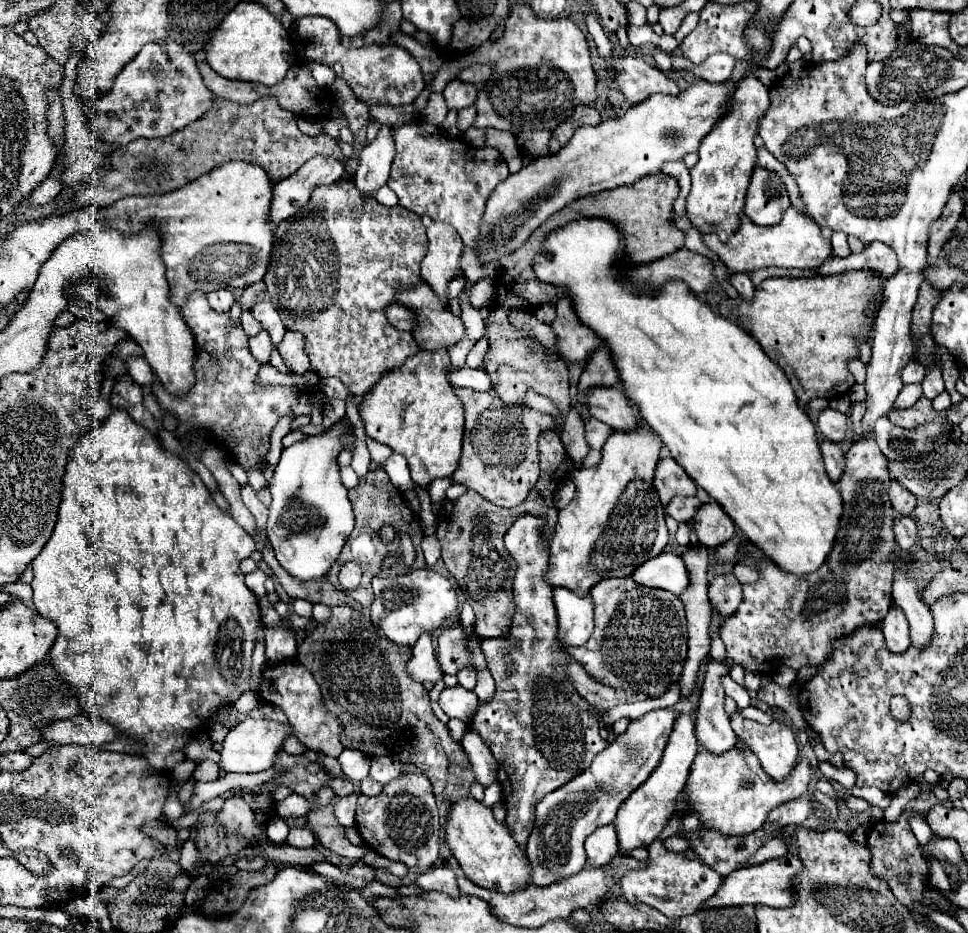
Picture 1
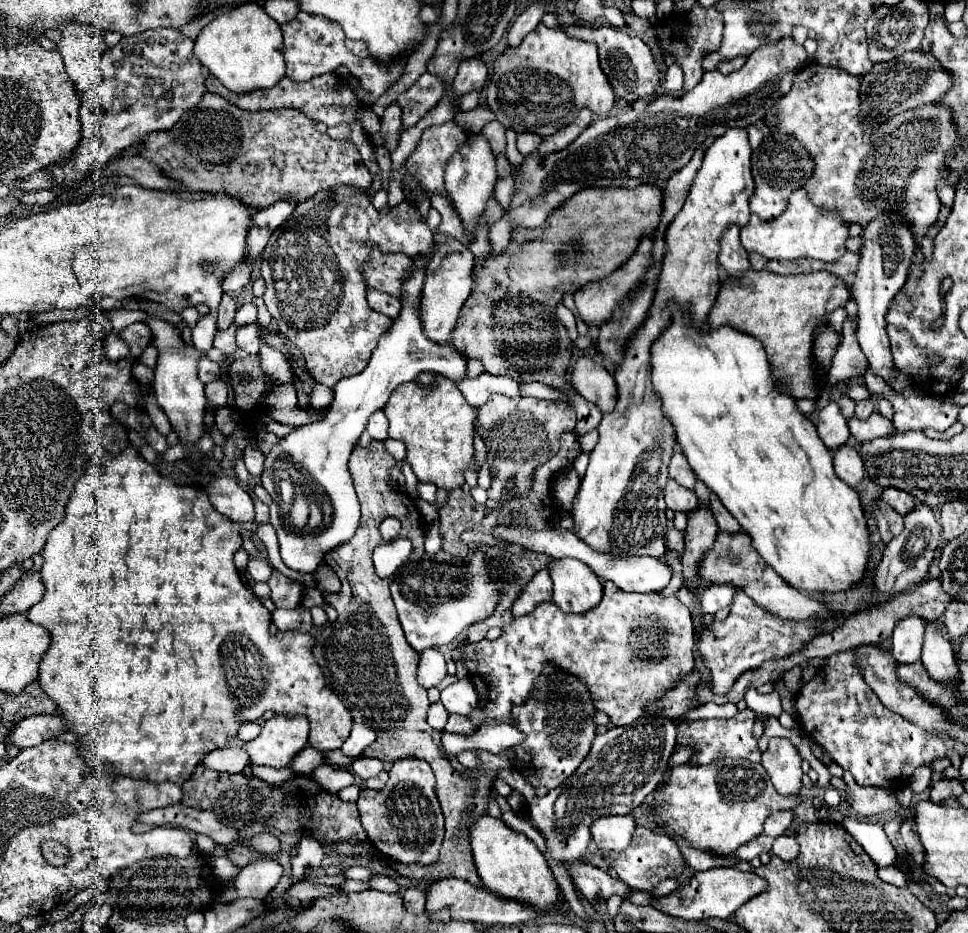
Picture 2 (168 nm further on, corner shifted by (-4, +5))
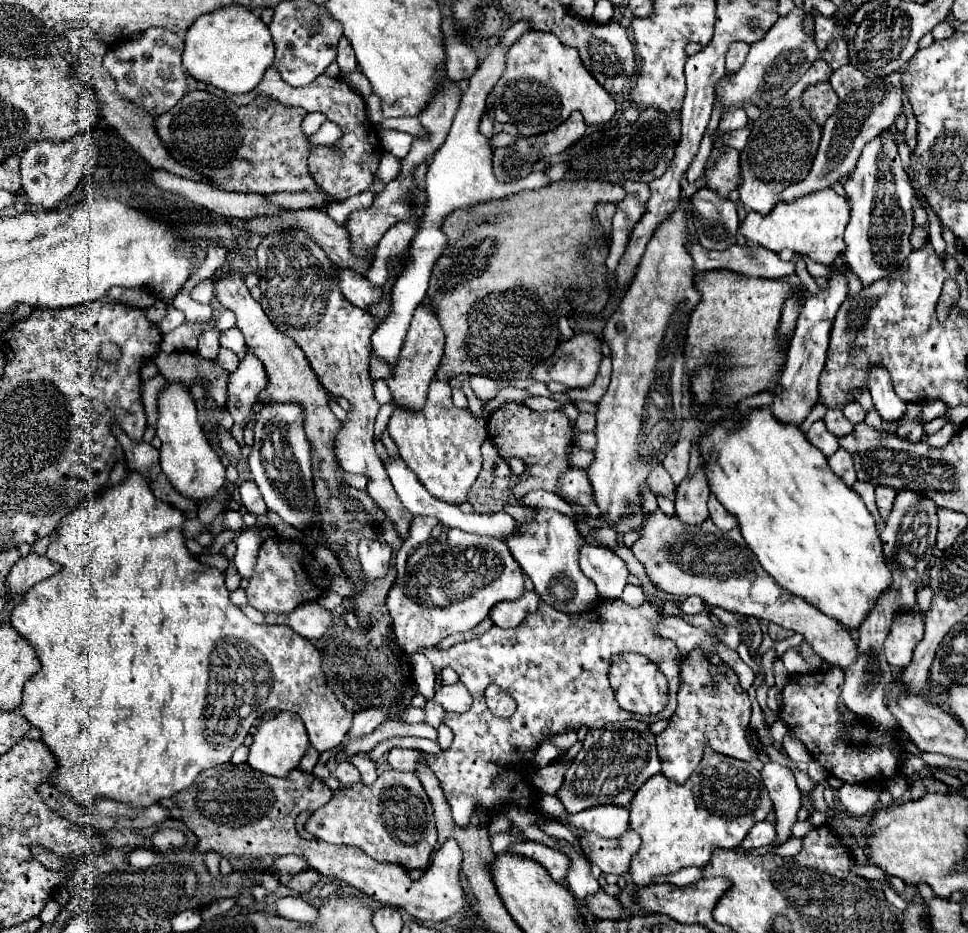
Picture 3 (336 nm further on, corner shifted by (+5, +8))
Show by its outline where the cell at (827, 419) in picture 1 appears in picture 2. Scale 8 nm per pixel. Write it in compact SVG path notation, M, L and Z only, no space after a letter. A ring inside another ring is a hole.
M829 402L823 410L819 410L817 432L829 450L837 450L839 446L847 444L849 438L847 418L841 414L841 408L835 402Z

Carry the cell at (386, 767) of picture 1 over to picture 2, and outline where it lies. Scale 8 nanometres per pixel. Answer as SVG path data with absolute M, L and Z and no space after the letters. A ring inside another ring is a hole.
M361 756L361 758L357 758L357 760L351 764L351 770L353 770L359 778L367 780L367 778L373 778L373 776L377 776L379 772L383 772L383 770L385 770L385 764L383 764L381 760L377 760L377 758L365 758L365 756Z

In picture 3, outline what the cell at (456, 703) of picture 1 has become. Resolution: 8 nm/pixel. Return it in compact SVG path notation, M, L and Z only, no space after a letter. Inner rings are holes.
M462 683L438 687L434 701L440 703L446 711L454 711L454 713L466 713L472 707L472 695Z

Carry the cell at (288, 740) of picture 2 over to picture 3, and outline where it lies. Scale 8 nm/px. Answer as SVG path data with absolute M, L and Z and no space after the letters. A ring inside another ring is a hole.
M282 711L276 717L264 719L258 725L258 731L254 735L254 743L250 745L248 765L252 769L258 769L258 771L274 775L274 777L288 777L288 773L298 767L298 763L304 757L308 747L310 747L308 733L306 733L306 727L304 727L300 715L296 715L292 711Z

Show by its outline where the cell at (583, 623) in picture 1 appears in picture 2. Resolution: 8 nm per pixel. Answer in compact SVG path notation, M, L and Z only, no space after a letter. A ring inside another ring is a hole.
M563 558L551 562L553 602L565 614L585 614L593 610L603 596L599 578L579 560Z

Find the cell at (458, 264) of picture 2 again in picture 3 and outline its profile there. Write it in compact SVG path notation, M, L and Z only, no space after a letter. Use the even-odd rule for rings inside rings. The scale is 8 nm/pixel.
M420 305L416 309L412 323L408 327L408 333L404 337L404 343L400 349L400 359L396 361L396 367L392 367L392 377L388 379L392 403L396 403L398 407L404 407L404 409L410 409L410 411L424 409L426 393L428 393L430 381L434 379L436 369L440 365L442 351L444 351L444 333L442 333L440 321L436 319L432 309Z

